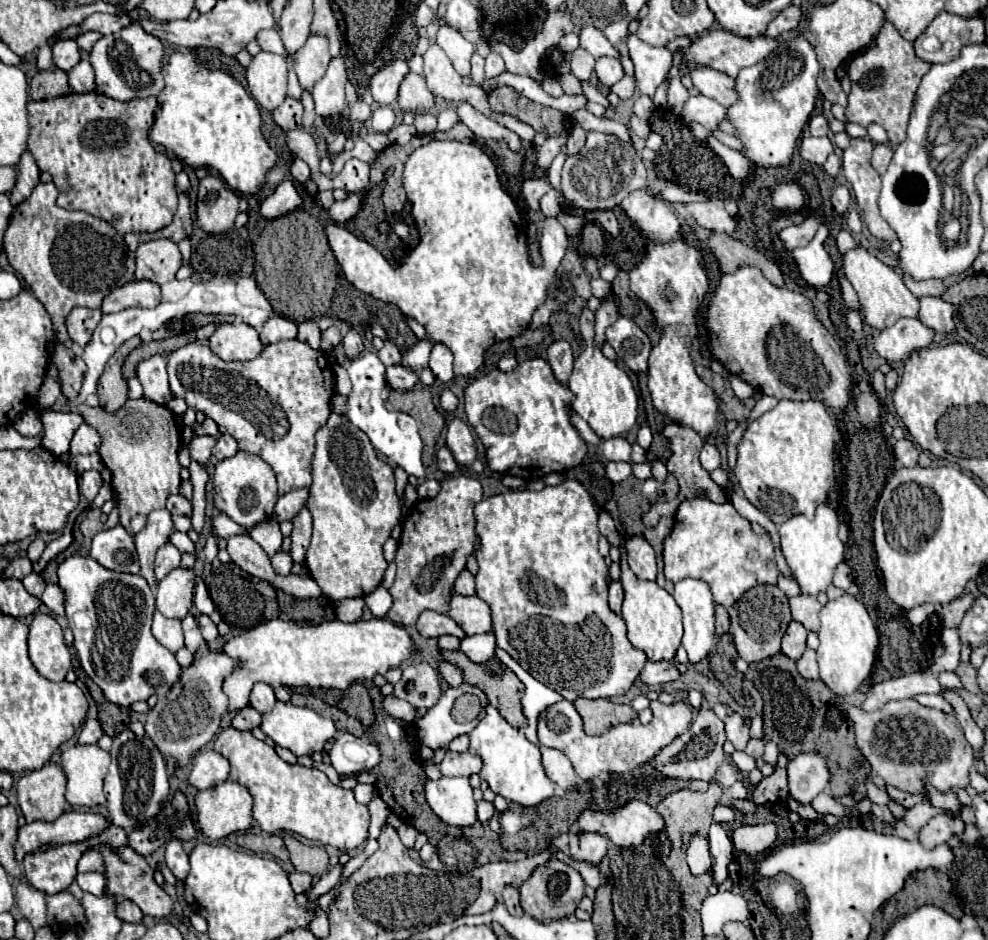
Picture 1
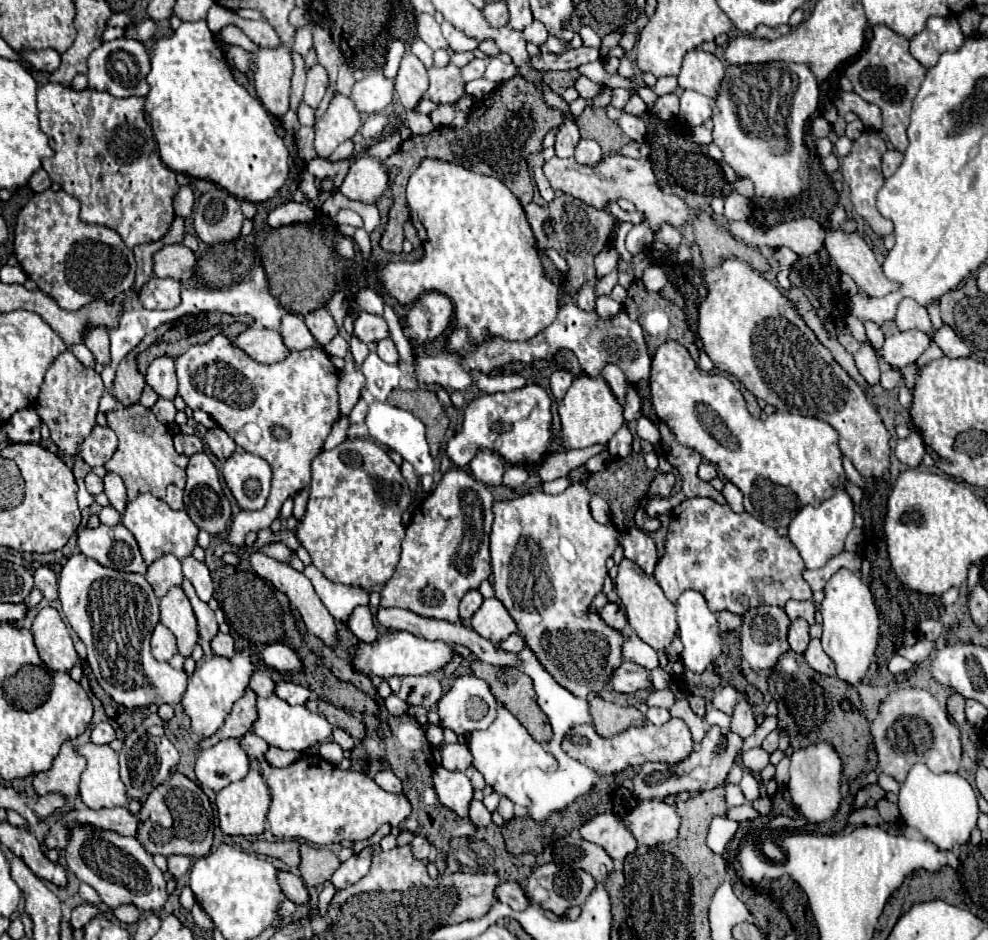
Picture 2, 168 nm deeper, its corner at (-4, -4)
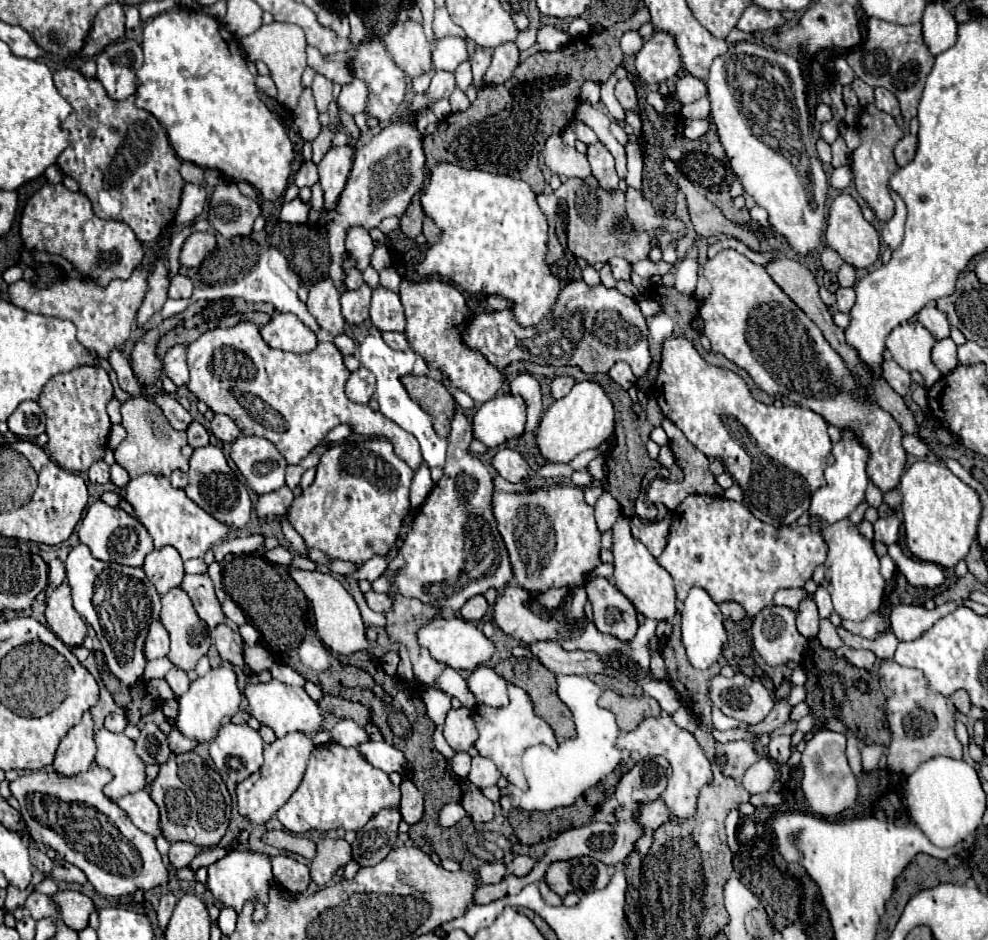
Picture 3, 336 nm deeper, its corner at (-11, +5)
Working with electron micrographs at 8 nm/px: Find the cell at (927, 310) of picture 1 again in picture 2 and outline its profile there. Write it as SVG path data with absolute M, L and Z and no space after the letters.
M942 326L940 330L936 330L932 334L932 340L942 348L942 352L948 356L948 358L968 358L972 352L970 348L954 334L954 330L950 326Z

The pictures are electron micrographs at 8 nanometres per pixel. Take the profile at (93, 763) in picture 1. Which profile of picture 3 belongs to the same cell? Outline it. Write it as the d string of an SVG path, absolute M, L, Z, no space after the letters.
M101 729L95 733L97 743L97 755L95 763L107 771L111 771L113 779L103 787L103 793L111 797L113 801L127 795L145 789L145 765L135 755L133 747L135 743L125 737L123 733L111 733L107 729Z

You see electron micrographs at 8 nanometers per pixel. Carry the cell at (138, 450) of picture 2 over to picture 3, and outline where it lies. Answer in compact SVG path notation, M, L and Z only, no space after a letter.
M143 397L125 401L121 405L121 415L123 415L123 427L127 429L127 437L117 445L115 461L121 467L125 467L131 477L139 477L143 473L169 477L175 469L181 469L181 471L189 469L189 461L181 453L181 449L187 445L185 431L173 429L167 423L163 411L153 401L147 401Z

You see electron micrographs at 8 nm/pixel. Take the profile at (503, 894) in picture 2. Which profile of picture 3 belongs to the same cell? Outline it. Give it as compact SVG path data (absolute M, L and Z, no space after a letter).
M487 863L487 865L479 867L477 873L483 883L499 883L507 877L507 867L503 863Z

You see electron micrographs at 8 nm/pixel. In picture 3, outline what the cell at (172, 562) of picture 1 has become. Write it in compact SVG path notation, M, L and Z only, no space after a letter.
M163 547L149 553L145 557L143 571L147 573L149 581L157 587L159 595L165 595L173 587L179 587L185 577L183 561L175 547Z

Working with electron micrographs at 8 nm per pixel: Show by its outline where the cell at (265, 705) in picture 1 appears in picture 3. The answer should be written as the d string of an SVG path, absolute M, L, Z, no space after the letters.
M245 645L245 663L247 663L255 673L261 673L261 671L265 671L265 669L271 669L273 657L271 657L269 651L263 649L263 647L247 647L247 645Z

